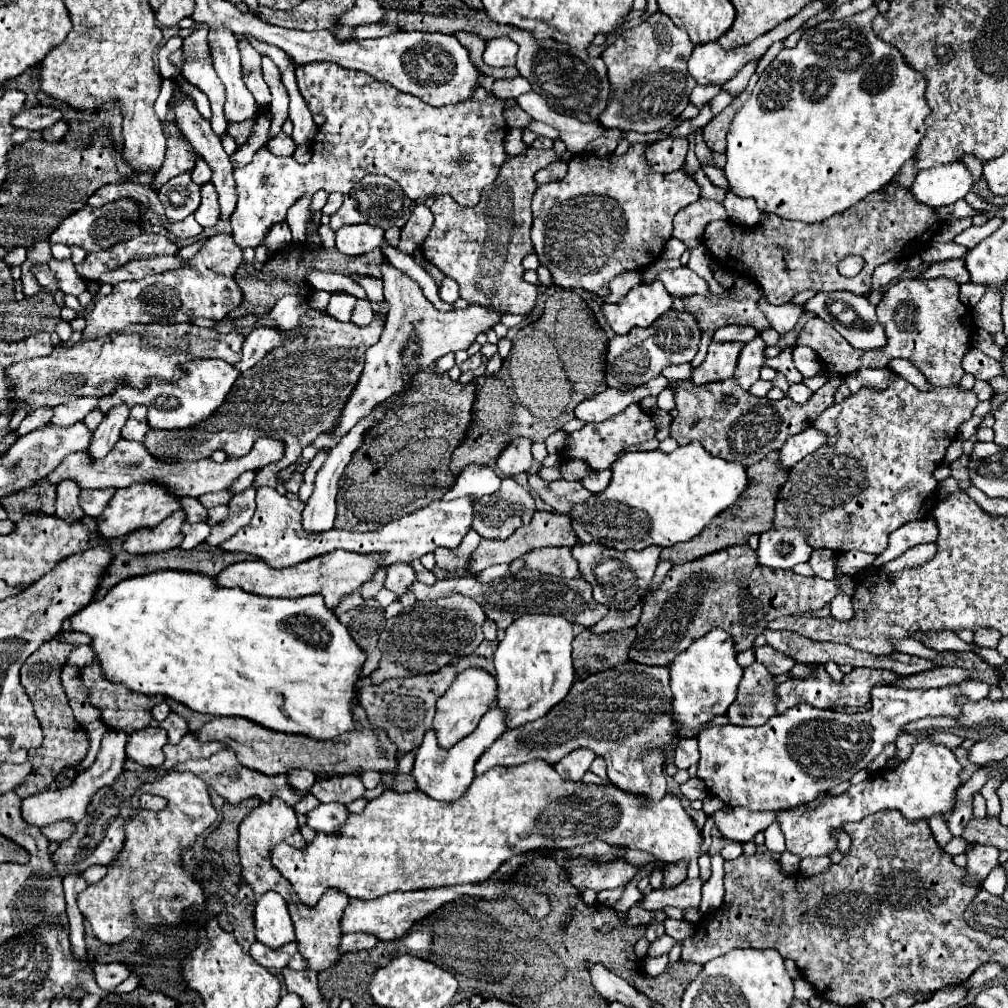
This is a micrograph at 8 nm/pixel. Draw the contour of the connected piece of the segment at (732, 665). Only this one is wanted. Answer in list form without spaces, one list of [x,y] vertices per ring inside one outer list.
[[[713,629],[705,637],[691,643],[689,649],[681,651],[671,669],[671,691],[673,691],[673,715],[681,727],[697,727],[709,723],[715,715],[725,715],[733,697],[737,697],[737,685],[741,683],[741,665],[735,661],[737,651],[733,639],[725,629]]]

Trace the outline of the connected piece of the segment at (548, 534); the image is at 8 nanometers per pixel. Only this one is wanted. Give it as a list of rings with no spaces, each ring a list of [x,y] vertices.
[[[535,511],[533,519],[529,525],[517,529],[511,537],[507,537],[507,541],[491,541],[491,539],[483,539],[477,547],[477,551],[473,553],[473,563],[469,567],[469,571],[481,573],[483,569],[491,567],[491,565],[499,565],[499,563],[511,563],[513,559],[519,559],[525,551],[531,549],[539,549],[539,547],[573,547],[577,545],[577,535],[573,535],[573,519],[555,511]]]

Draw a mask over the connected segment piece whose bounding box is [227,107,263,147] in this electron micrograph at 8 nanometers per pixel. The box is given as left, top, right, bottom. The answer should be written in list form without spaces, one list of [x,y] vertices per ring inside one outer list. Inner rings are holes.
[[[259,107],[257,113],[255,113],[255,117],[245,119],[245,121],[241,121],[241,123],[229,123],[229,125],[227,125],[227,133],[235,139],[237,147],[239,147],[239,145],[245,145],[247,139],[253,135],[253,127],[255,127],[255,123],[257,123],[257,115],[261,115],[261,113],[263,113],[263,109]]]

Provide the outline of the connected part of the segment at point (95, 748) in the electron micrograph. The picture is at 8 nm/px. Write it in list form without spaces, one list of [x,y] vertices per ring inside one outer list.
[[[96,720],[86,726],[86,731],[89,737],[90,752],[87,753],[87,756],[85,757],[85,759],[78,766],[66,767],[60,773],[61,775],[63,775],[64,773],[66,773],[67,771],[73,768],[77,772],[82,771],[84,769],[89,768],[94,763],[100,750],[101,739],[103,738],[103,735],[107,731],[107,727],[100,720]]]

